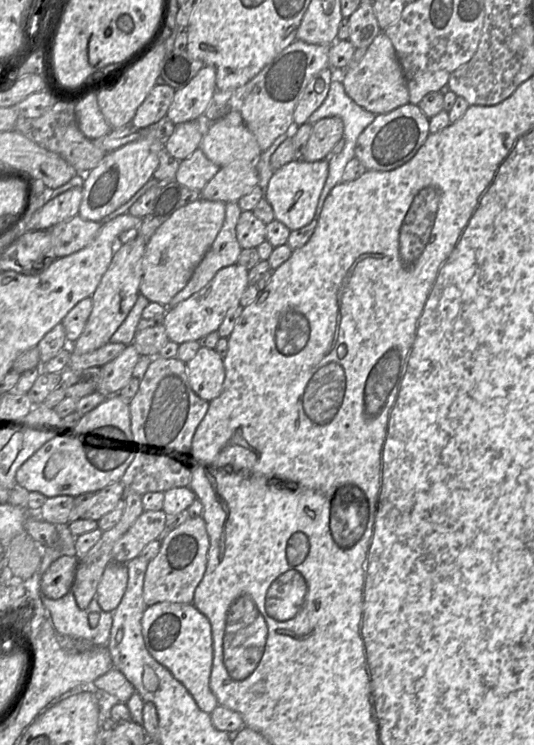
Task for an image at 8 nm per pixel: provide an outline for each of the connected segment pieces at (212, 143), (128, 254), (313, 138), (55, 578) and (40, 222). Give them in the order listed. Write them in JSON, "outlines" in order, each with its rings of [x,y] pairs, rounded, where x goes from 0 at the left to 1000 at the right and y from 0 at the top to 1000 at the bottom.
{"outlines":[[[[433,150],[393,165],[373,199],[410,224],[440,216],[478,219],[491,205],[478,183],[463,173],[448,150]]],[[[258,315],[253,321],[225,328],[210,350],[195,366],[174,400],[174,412],[159,440],[144,458],[137,459],[137,472],[157,475],[172,472],[202,459],[249,413],[262,393],[264,348],[275,323]]],[[[633,157],[603,158],[584,168],[566,215],[590,217],[612,213],[625,195],[642,184],[642,164]]],[[[114,746],[101,753],[77,774],[77,799],[107,805],[131,795],[146,753],[140,746]]],[[[135,252],[86,271],[51,299],[52,309],[92,309],[148,287],[154,252]]]]}

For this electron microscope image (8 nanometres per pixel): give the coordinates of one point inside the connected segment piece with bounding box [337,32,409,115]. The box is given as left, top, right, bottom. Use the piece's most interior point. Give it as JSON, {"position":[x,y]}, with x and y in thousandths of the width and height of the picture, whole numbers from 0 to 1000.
{"position":[706,111]}

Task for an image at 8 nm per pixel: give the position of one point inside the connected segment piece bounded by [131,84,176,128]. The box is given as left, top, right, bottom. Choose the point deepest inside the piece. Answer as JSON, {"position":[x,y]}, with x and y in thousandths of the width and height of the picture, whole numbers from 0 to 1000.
{"position":[288,145]}

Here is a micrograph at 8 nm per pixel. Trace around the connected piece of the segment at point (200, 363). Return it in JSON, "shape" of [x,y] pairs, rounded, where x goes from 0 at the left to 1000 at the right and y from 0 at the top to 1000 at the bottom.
{"shape":[[[375,464],[367,477],[350,486],[350,501],[360,522],[380,536],[397,538],[419,519],[419,482],[403,468]]]}

